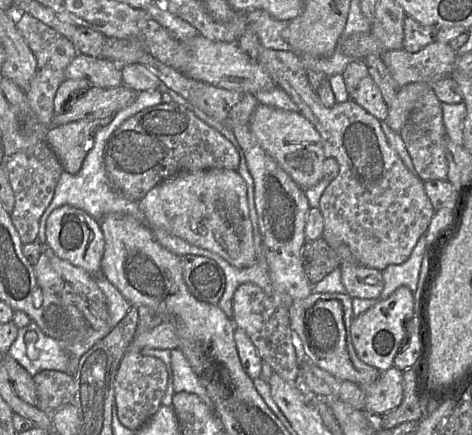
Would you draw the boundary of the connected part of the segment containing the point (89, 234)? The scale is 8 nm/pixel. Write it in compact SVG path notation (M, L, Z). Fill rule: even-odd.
M63 205L51 212L46 222L47 245L61 259L77 266L92 276L101 271L105 248L100 221L87 212L70 205Z

